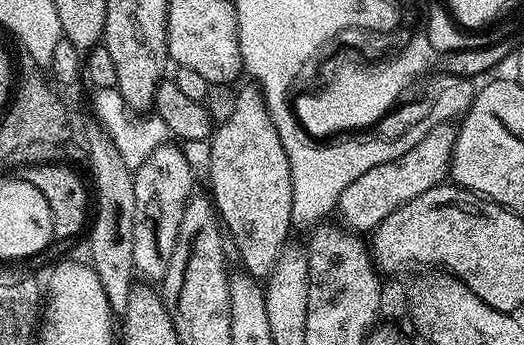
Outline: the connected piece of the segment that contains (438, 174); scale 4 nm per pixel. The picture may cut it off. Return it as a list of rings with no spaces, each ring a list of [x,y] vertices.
[[[452,123],[438,125],[428,135],[413,143],[406,155],[378,163],[378,167],[370,167],[370,171],[358,175],[358,179],[354,179],[354,183],[342,191],[338,206],[339,220],[349,230],[361,235],[367,234],[375,231],[382,219],[386,219],[386,215],[393,213],[400,205],[410,203],[410,199],[418,199],[418,195],[422,195],[422,191],[430,191],[430,187],[445,184],[452,168],[456,130],[457,126]]]

